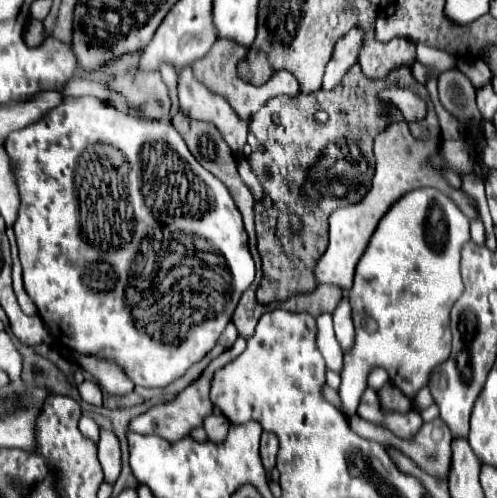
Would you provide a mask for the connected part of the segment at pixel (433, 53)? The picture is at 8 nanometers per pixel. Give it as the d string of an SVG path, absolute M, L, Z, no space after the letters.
M415 44L415 52L417 52L417 62L429 66L433 72L443 72L455 66L455 56L443 50L433 50L423 44Z

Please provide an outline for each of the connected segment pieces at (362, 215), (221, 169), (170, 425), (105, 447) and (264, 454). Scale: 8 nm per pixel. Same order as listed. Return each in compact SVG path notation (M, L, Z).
M391 122L375 138L377 164L375 164L375 176L373 176L371 190L367 192L367 196L361 202L345 206L345 208L337 208L331 214L331 218L329 218L329 228L331 228L329 230L329 248L315 268L315 278L319 280L319 284L335 284L339 288L351 288L355 266L357 266L359 258L363 256L363 252L369 244L369 238L375 232L379 220L385 216L385 212L391 208L391 204L395 200L399 200L403 194L411 192L413 188L433 186L433 188L441 190L445 196L449 196L469 220L479 218L477 202L467 192L451 188L445 182L445 178L441 180L441 174L431 166L431 158L435 156L439 142L441 142L441 136L429 138L429 140L413 138L405 122Z
M179 112L171 122L173 122L173 126L179 130L179 134L183 134L183 140L187 142L191 154L195 154L195 160L201 162L203 168L207 168L213 176L217 176L217 178L219 178L221 182L225 182L225 186L229 188L229 192L231 192L231 196L233 196L233 200L235 200L235 204L237 204L241 216L243 216L244 228L247 230L247 234L249 234L249 250L251 250L251 256L253 256L253 260L255 260L255 264L257 264L257 268L259 268L259 266L261 266L261 260L259 260L259 254L257 254L255 226L253 226L253 206L255 206L255 198L253 198L251 190L245 186L245 182L241 180L241 176L239 176L239 172L237 172L237 164L235 164L237 160L235 160L231 148L227 146L227 142L223 140L221 132L215 128L213 122L193 120L193 118L189 118L189 116L183 116L183 112Z
M239 336L237 342L233 344L233 348L229 348L229 350L223 352L219 358L215 358L215 360L205 368L205 372L201 374L199 380L195 380L191 386L187 386L173 402L167 402L167 404L161 404L161 406L153 406L149 412L137 416L137 418L131 422L129 430L131 430L131 432L139 432L139 434L155 434L155 436L161 436L161 438L165 438L165 440L169 440L169 442L177 442L179 438L189 436L189 432L191 432L193 428L203 426L203 420L213 414L213 406L211 406L211 400L209 400L209 388L211 388L213 374L215 374L219 368L223 368L225 364L229 364L233 358L237 358L243 350L245 350L245 340Z
M101 428L99 462L103 469L104 479L107 482L115 482L121 472L121 446L119 446L119 438L113 430Z
M264 431L260 440L260 455L263 466L267 472L271 472L275 468L275 456L279 450L279 442L275 438L275 434Z

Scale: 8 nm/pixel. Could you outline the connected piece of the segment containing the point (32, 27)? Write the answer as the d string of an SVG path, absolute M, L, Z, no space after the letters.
M31 20L25 28L25 42L27 46L39 46L45 40L45 30L43 30L43 22L39 20Z

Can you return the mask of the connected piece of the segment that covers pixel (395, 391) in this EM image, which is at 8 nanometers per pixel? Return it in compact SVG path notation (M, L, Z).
M385 384L381 390L379 390L379 398L383 402L383 406L391 408L391 410L411 410L411 400L397 388L397 386L391 386L391 384Z

